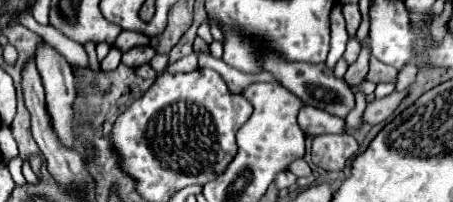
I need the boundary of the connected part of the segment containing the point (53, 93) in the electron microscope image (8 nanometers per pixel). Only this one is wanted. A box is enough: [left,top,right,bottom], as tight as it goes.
[36,45,74,147]

